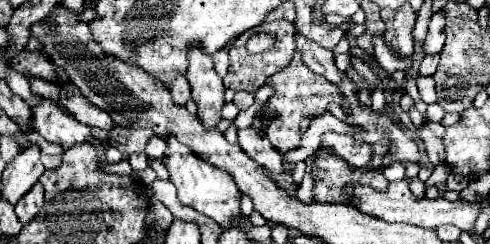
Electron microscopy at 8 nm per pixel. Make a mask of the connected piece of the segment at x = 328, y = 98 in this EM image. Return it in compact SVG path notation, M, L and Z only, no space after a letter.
M295 53L293 63L289 67L285 67L283 71L275 73L273 77L269 77L267 85L275 87L275 95L267 103L271 107L275 105L277 113L279 113L279 119L271 121L271 127L265 129L265 137L271 141L271 145L279 153L285 153L285 151L291 151L291 149L299 147L299 141L301 141L299 123L301 123L301 119L323 115L325 113L325 105L331 103L331 101L333 103L343 103L343 95L339 93L339 89L333 83L329 83L323 75L317 75L309 67L305 67L305 63L301 61L299 53Z

